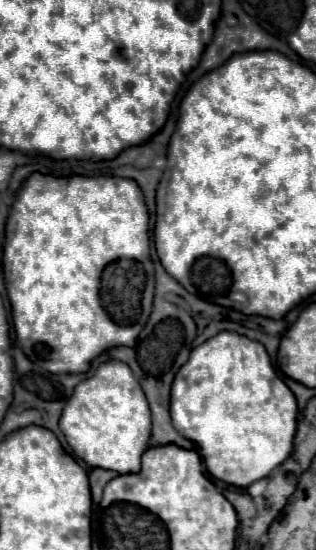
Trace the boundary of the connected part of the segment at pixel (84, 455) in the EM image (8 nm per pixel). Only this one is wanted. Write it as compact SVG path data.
M124 362L100 364L92 378L82 380L62 410L60 430L74 454L92 468L114 470L120 474L140 472L140 456L150 440L148 400Z

